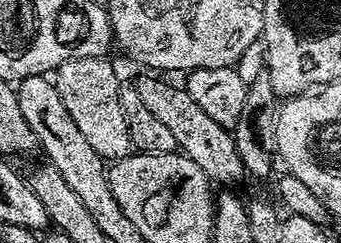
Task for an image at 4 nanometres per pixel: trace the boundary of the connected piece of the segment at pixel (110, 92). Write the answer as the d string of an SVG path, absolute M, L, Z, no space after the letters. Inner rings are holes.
M88 57L65 61L55 70L55 84L67 115L71 115L75 127L95 147L106 162L121 161L134 152L131 135L127 131L127 119L121 106L121 85L117 73L108 65L105 57Z

